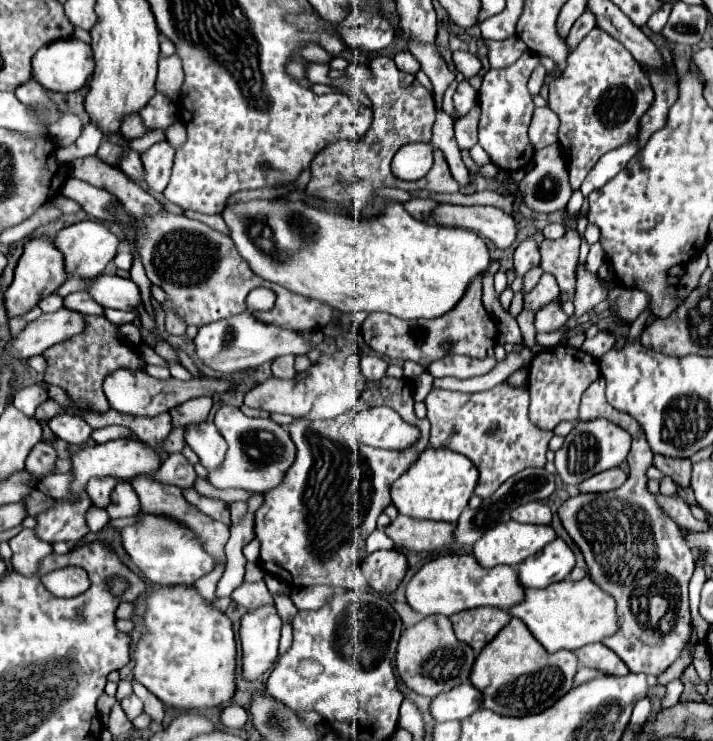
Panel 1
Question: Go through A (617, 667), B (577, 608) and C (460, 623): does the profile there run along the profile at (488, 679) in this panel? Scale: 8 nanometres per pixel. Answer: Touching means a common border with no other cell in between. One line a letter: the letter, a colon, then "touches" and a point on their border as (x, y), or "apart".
A: touches (576, 657)
B: touches (537, 639)
C: touches (495, 635)

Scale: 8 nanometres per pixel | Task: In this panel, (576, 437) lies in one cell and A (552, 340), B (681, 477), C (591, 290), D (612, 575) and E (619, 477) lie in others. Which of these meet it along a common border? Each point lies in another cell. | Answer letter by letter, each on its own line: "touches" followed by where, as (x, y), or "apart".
A: apart
B: apart
C: apart
D: touches (609, 420)
E: touches (598, 473)

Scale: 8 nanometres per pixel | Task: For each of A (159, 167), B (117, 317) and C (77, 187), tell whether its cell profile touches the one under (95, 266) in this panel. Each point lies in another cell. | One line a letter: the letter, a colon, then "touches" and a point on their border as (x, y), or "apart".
A: apart
B: apart
C: touches (98, 220)

